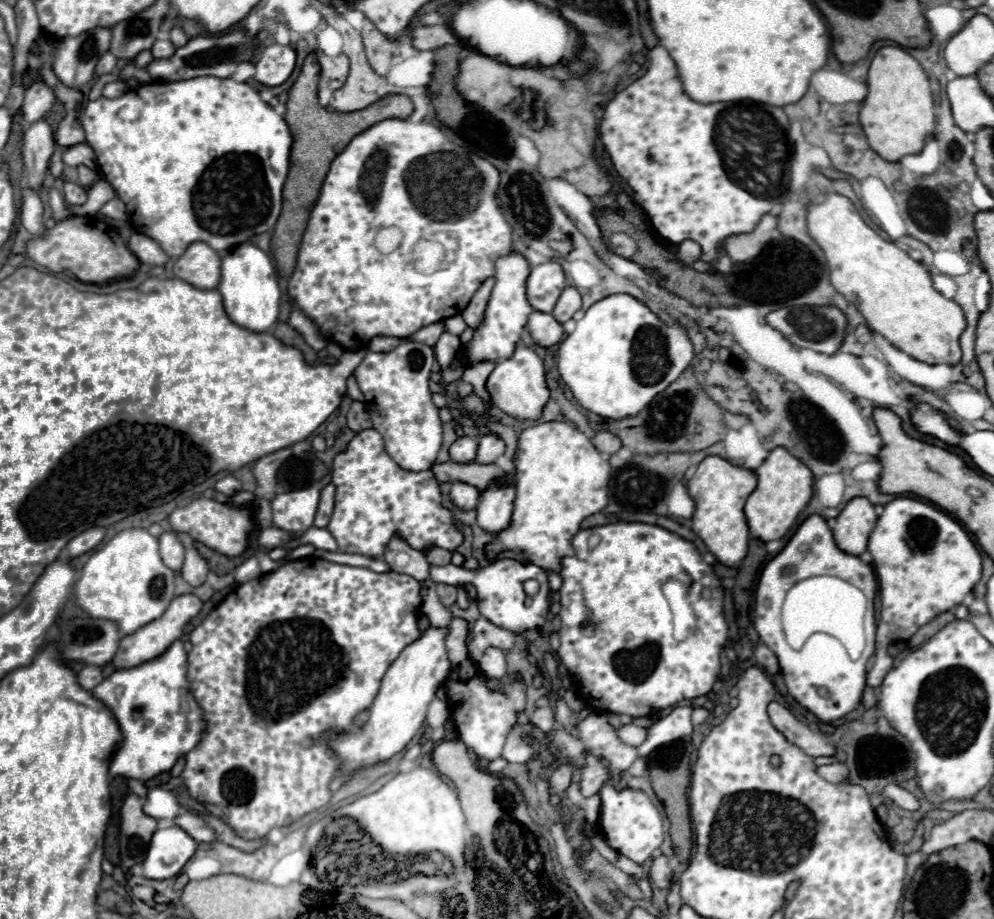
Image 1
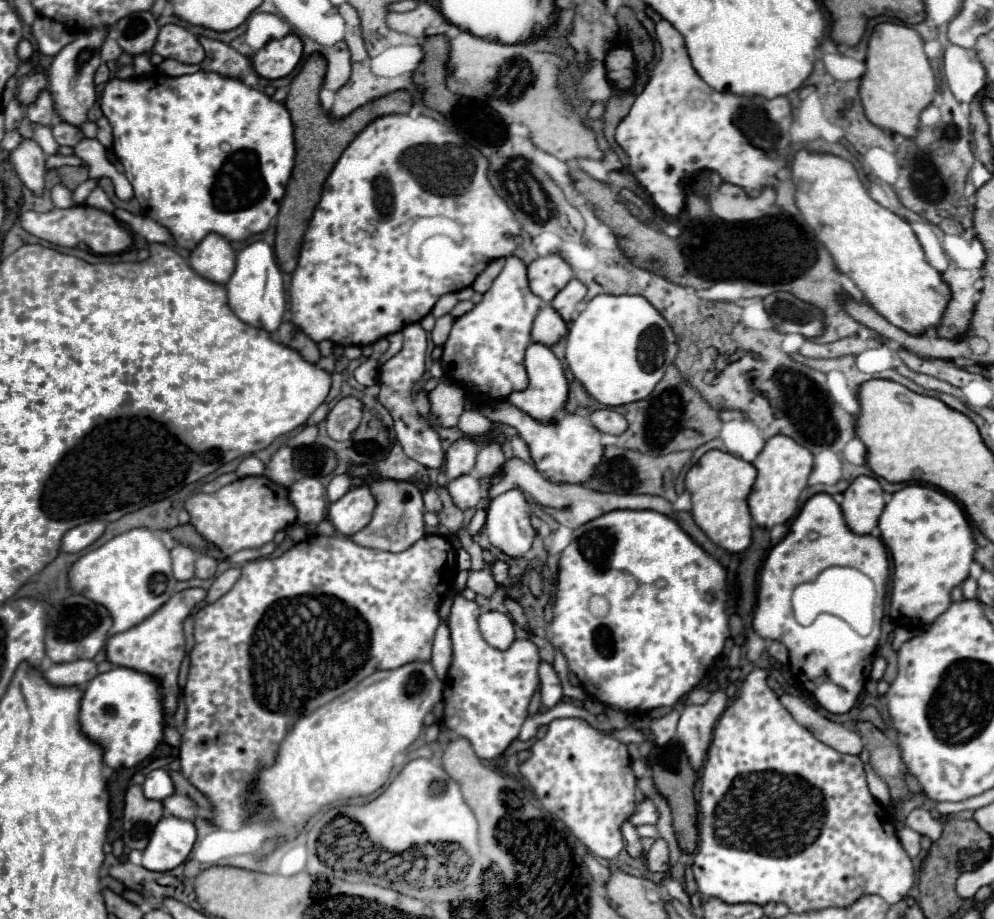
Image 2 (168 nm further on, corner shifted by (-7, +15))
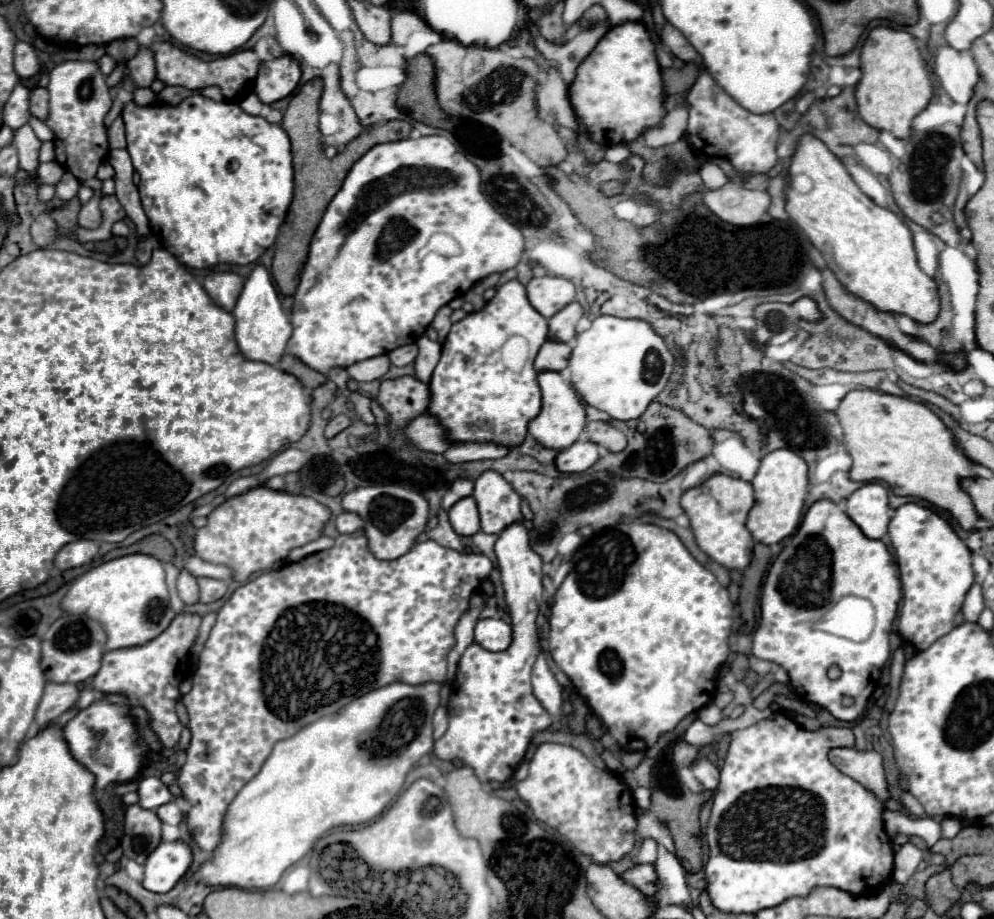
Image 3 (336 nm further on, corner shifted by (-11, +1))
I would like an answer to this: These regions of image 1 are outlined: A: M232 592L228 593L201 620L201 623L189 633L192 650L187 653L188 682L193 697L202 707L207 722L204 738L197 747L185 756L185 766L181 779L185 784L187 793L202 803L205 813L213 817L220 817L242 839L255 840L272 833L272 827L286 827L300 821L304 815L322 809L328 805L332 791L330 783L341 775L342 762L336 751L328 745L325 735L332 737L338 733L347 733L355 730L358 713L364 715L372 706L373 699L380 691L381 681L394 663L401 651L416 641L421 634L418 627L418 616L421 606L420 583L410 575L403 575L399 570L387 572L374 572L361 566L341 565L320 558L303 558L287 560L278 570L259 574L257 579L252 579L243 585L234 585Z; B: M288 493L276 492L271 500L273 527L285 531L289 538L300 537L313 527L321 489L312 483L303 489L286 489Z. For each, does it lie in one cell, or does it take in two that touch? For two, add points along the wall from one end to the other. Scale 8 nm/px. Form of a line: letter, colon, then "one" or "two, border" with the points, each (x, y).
A: one
B: one

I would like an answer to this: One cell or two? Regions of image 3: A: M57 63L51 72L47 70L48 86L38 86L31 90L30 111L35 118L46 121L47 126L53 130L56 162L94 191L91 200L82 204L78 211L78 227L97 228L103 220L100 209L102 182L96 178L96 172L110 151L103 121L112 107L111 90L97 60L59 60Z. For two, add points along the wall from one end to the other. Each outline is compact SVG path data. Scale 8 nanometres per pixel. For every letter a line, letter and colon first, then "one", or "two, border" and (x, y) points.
A: two, border (46, 87), (48, 93), (48, 114), (46, 120)

